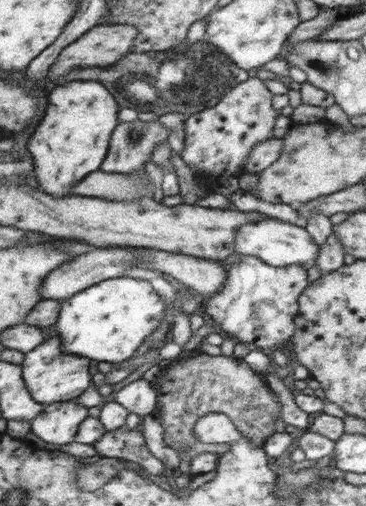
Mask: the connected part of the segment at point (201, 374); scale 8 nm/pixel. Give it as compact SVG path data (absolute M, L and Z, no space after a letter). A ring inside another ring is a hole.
M200 350L192 352L180 360L175 360L167 369L161 370L153 379L156 391L158 392L157 414L161 418L163 428L165 428L165 438L170 447L175 448L181 456L181 460L191 462L196 454L202 452L217 453L219 456L229 454L230 443L201 443L195 436L195 423L197 419L209 413L221 413L233 424L237 431L237 436L250 438L250 443L261 446L267 437L275 433L275 421L277 420L281 407L277 397L273 397L273 391L266 382L263 382L263 373L251 372L248 364L243 360L225 356L207 356Z

